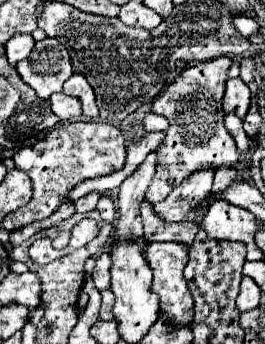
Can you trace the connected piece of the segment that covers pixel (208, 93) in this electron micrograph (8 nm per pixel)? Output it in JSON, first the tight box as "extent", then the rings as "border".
{"extent":[146,57,239,203],"border":[[[230,57],[210,59],[206,63],[198,63],[194,67],[184,69],[176,81],[152,103],[152,111],[158,115],[166,115],[170,119],[170,127],[162,145],[158,147],[158,163],[156,177],[152,187],[146,191],[146,199],[158,203],[170,195],[174,187],[178,187],[186,177],[196,171],[208,171],[218,167],[233,166],[239,157],[232,135],[226,131],[222,119],[222,91],[228,79],[228,69],[232,65]]]}

